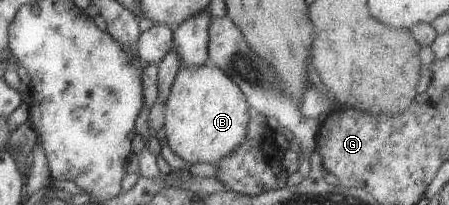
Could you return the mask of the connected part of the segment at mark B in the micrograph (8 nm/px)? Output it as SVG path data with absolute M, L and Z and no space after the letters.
M210 61L197 67L180 67L164 102L163 127L172 152L186 162L215 163L236 150L246 138L250 106L242 91L223 70Z

